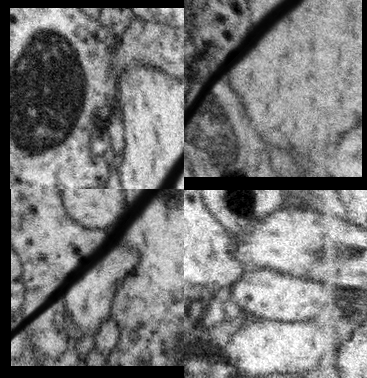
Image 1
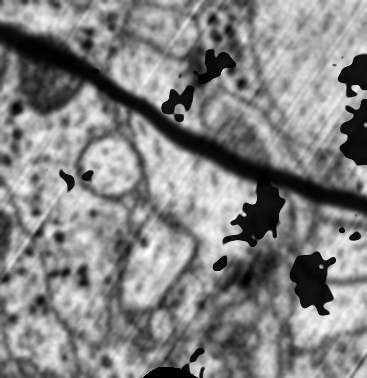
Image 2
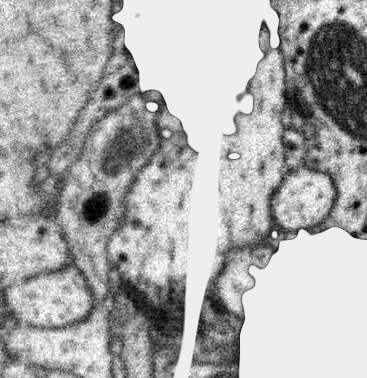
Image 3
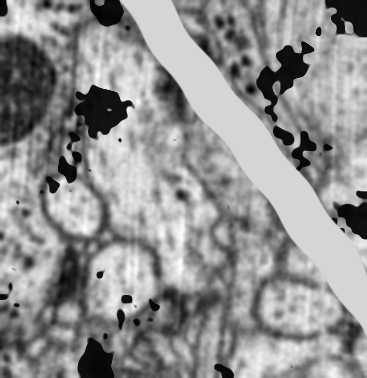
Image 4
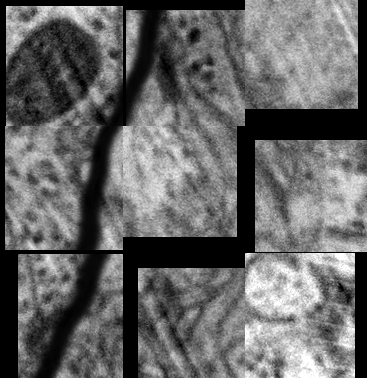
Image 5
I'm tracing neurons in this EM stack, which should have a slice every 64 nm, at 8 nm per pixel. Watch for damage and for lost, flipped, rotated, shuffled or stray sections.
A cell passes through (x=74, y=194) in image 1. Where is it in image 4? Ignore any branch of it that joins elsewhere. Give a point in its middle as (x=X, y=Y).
(x=76, y=208)

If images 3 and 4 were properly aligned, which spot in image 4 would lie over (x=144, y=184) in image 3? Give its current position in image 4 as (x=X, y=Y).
(x=192, y=196)

